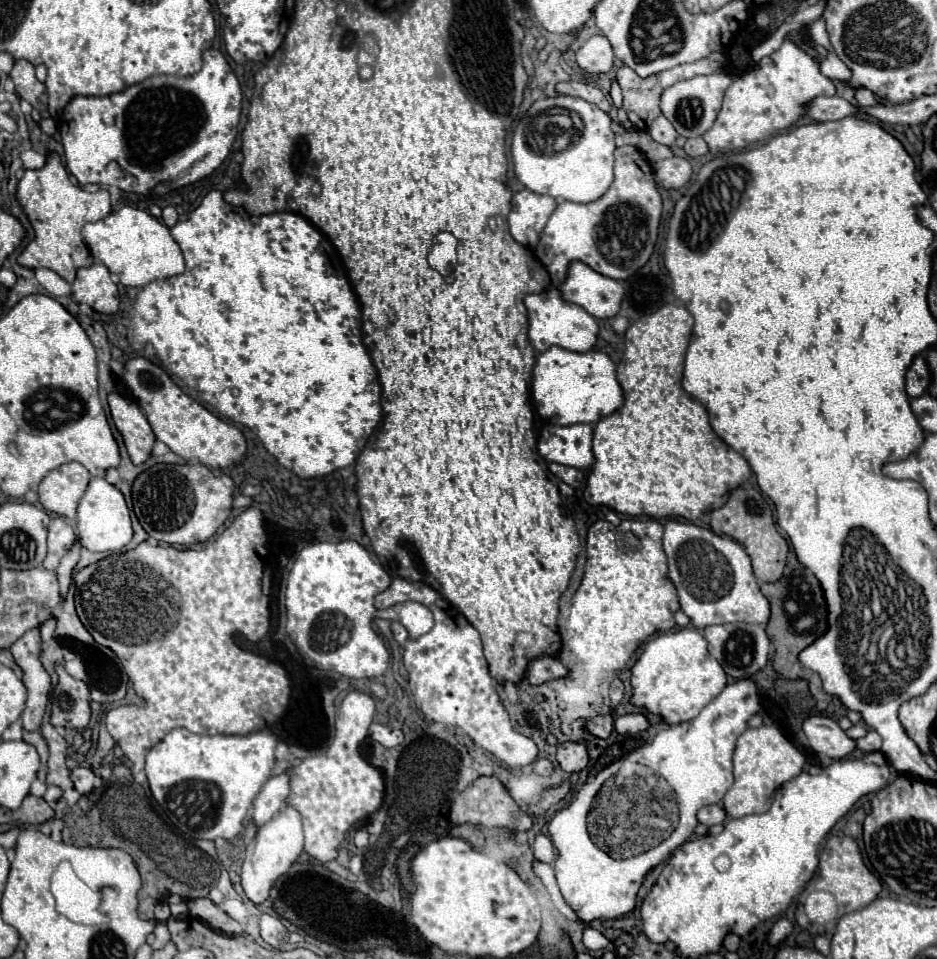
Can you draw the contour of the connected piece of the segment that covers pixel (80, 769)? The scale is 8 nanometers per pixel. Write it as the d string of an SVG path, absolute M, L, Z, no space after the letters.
M76 766L72 770L72 782L74 782L74 788L80 792L80 794L90 794L92 788L94 788L94 772L90 768L84 768L84 766Z

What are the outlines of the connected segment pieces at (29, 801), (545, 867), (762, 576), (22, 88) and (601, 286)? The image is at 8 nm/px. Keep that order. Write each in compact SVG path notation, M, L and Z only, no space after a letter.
M26 796L22 806L16 812L6 812L8 820L14 820L18 824L32 824L38 826L50 818L54 818L54 810L46 804L44 798L36 798L36 796Z
M536 860L536 862L532 864L532 870L534 870L534 874L542 880L542 884L548 888L548 892L550 892L550 896L552 896L554 906L556 906L556 908L566 916L566 918L570 918L570 920L578 920L578 918L576 918L576 914L574 914L574 910L564 902L564 898L562 898L562 894L560 894L558 886L556 886L556 878L554 878L554 870L552 870L552 866Z
M740 486L736 488L728 502L712 512L712 530L718 536L730 536L738 540L744 548L746 554L752 560L752 568L758 580L762 582L776 582L782 576L782 570L786 566L786 556L788 556L788 542L778 534L772 518L772 510L766 502L766 498L752 486Z
M16 60L12 68L12 82L16 86L16 94L28 100L36 110L44 112L48 108L48 100L42 100L46 94L46 86L36 80L34 66L26 60Z
M570 262L566 280L558 290L566 302L582 306L594 318L616 316L624 296L624 288L618 280L590 270L584 262Z

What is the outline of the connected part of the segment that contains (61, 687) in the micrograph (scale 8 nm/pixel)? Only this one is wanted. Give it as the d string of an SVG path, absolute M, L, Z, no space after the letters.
M56 666L58 684L52 692L52 718L54 726L84 730L90 722L90 692L88 686L72 678L64 666Z

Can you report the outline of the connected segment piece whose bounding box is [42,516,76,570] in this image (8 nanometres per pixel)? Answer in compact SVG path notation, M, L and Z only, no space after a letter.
M56 516L50 522L48 556L42 566L46 570L56 570L60 564L60 558L70 550L70 546L74 546L74 542L76 542L76 532L70 526L70 522L66 522L66 518L62 518L62 516Z

